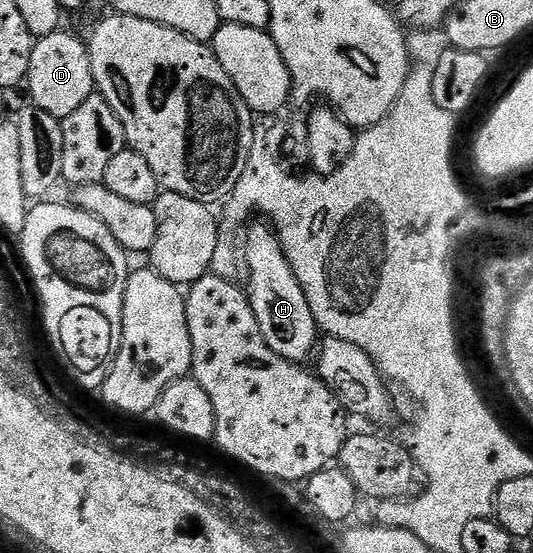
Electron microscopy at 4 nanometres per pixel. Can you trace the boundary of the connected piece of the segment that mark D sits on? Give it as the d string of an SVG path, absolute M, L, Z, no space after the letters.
M65 31L52 32L34 43L27 77L32 107L47 110L47 114L60 121L67 114L79 110L79 106L83 106L83 102L87 102L87 98L95 92L86 41Z

